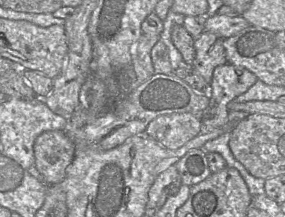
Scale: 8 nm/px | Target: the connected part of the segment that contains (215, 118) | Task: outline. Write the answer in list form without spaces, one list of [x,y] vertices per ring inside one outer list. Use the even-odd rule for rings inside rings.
[[[231,64],[217,66],[208,87],[209,105],[202,114],[200,132],[228,124],[228,104],[245,93],[258,78],[250,71]]]

